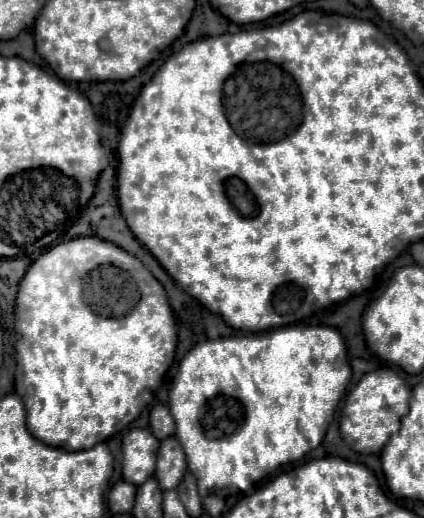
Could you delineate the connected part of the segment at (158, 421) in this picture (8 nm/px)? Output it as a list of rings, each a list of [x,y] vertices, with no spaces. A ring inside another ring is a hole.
[[[165,405],[153,407],[153,411],[149,415],[149,423],[151,423],[151,431],[159,439],[167,439],[175,433],[175,421],[173,421],[173,417]]]

